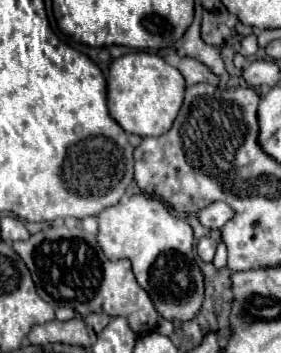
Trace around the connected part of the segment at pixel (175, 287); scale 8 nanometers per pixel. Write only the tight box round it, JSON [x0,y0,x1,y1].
[97,195,203,319]

